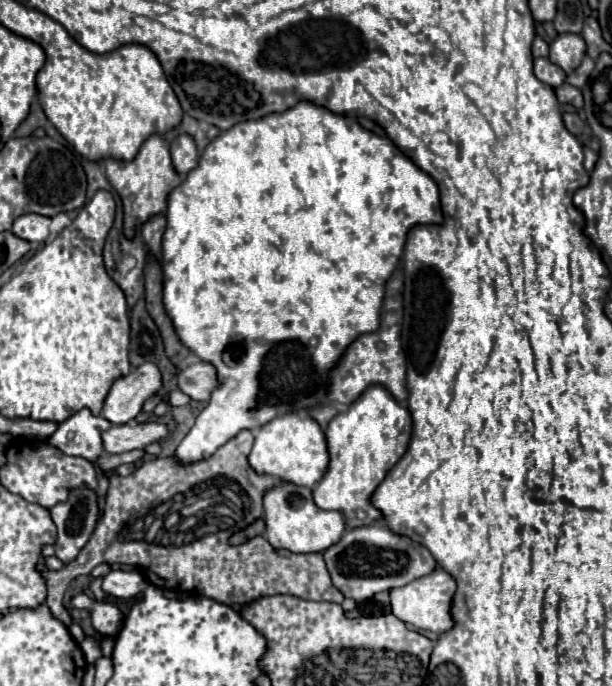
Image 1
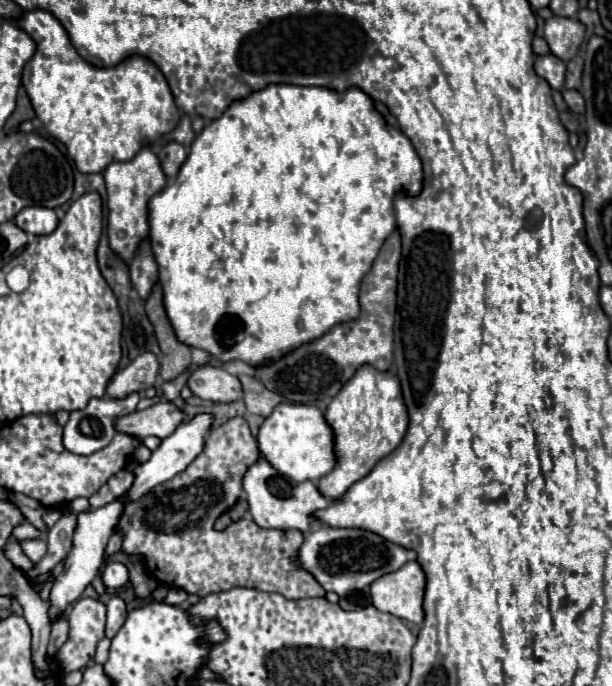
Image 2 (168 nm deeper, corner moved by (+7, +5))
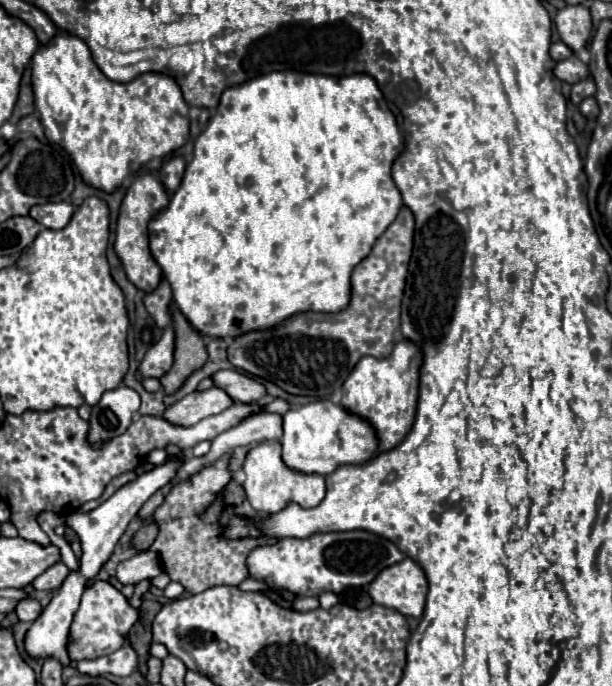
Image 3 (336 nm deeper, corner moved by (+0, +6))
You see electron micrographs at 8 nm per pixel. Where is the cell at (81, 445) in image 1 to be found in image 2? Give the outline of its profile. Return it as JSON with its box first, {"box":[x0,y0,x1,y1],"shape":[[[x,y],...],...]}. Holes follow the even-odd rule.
{"box":[63,393,139,455],"shape":[[[133,393],[123,397],[123,399],[113,399],[113,397],[99,397],[97,399],[97,397],[93,397],[89,401],[89,407],[71,413],[71,419],[69,419],[69,423],[65,425],[65,431],[63,431],[63,445],[71,453],[77,453],[77,455],[91,455],[95,451],[107,447],[111,443],[113,435],[117,433],[115,427],[113,427],[115,419],[133,413],[137,403],[139,403],[139,397],[133,395]]]}

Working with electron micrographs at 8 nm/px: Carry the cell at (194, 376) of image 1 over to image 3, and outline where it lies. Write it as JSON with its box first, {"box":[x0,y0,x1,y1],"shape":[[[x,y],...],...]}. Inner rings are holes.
{"box":[212,370,266,404],"shape":[[[218,370],[212,374],[212,380],[216,388],[224,390],[234,400],[234,404],[252,404],[266,394],[260,382],[238,370]]]}

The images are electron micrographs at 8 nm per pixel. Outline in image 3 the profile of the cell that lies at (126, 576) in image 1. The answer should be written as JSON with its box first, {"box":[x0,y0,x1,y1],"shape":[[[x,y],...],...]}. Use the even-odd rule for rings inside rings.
{"box":[116,552,162,584],"shape":[[[140,552],[126,562],[118,564],[116,578],[122,584],[138,584],[142,580],[152,580],[162,572],[162,564],[156,552]]]}

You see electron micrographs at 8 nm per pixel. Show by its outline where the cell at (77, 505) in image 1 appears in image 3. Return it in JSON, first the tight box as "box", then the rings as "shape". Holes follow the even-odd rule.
{"box":[32,560,70,590],"shape":[[[60,560],[60,562],[52,564],[50,568],[46,568],[32,584],[36,590],[58,590],[58,586],[62,584],[62,580],[66,578],[68,572],[70,572],[68,566]]]}

